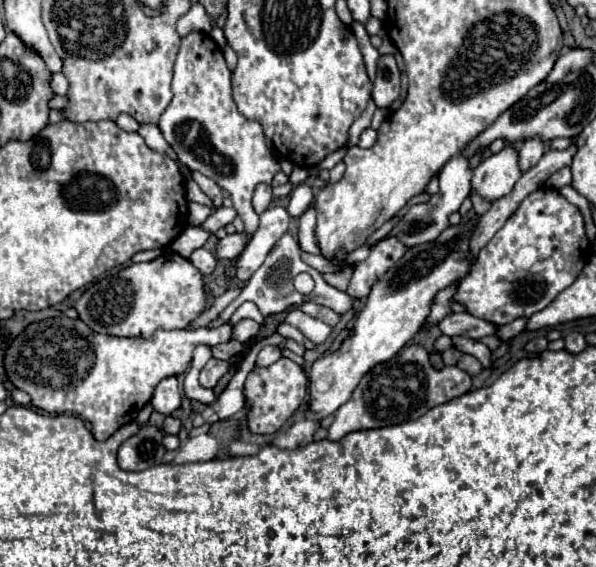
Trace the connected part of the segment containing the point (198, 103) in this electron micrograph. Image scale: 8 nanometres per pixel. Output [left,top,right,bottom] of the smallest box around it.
[158,33,280,233]

